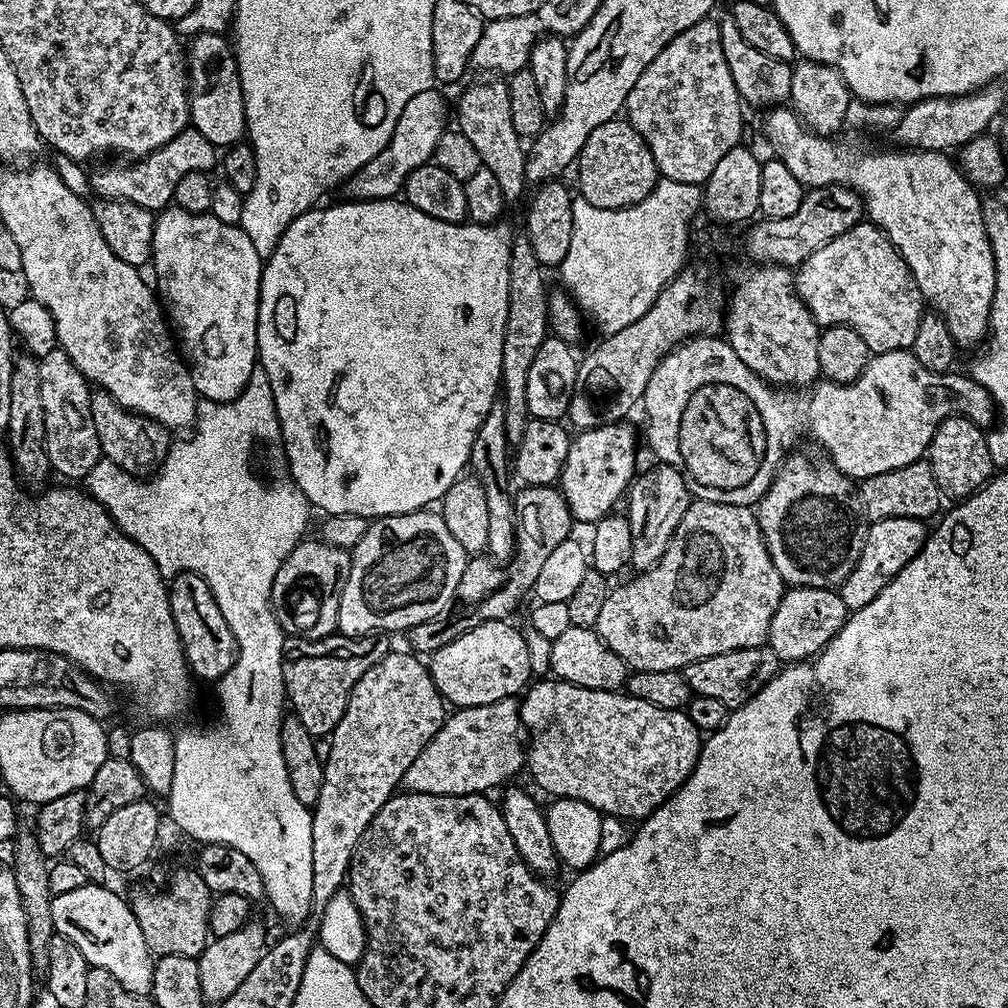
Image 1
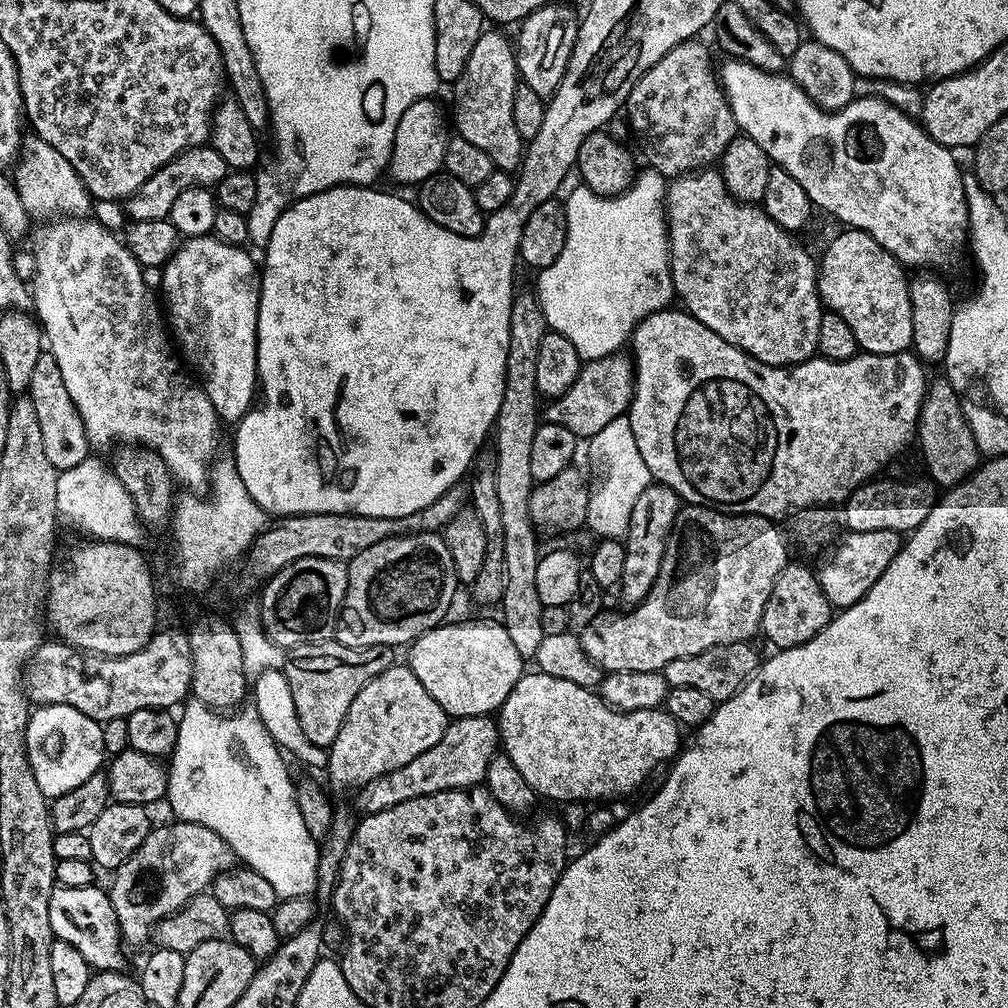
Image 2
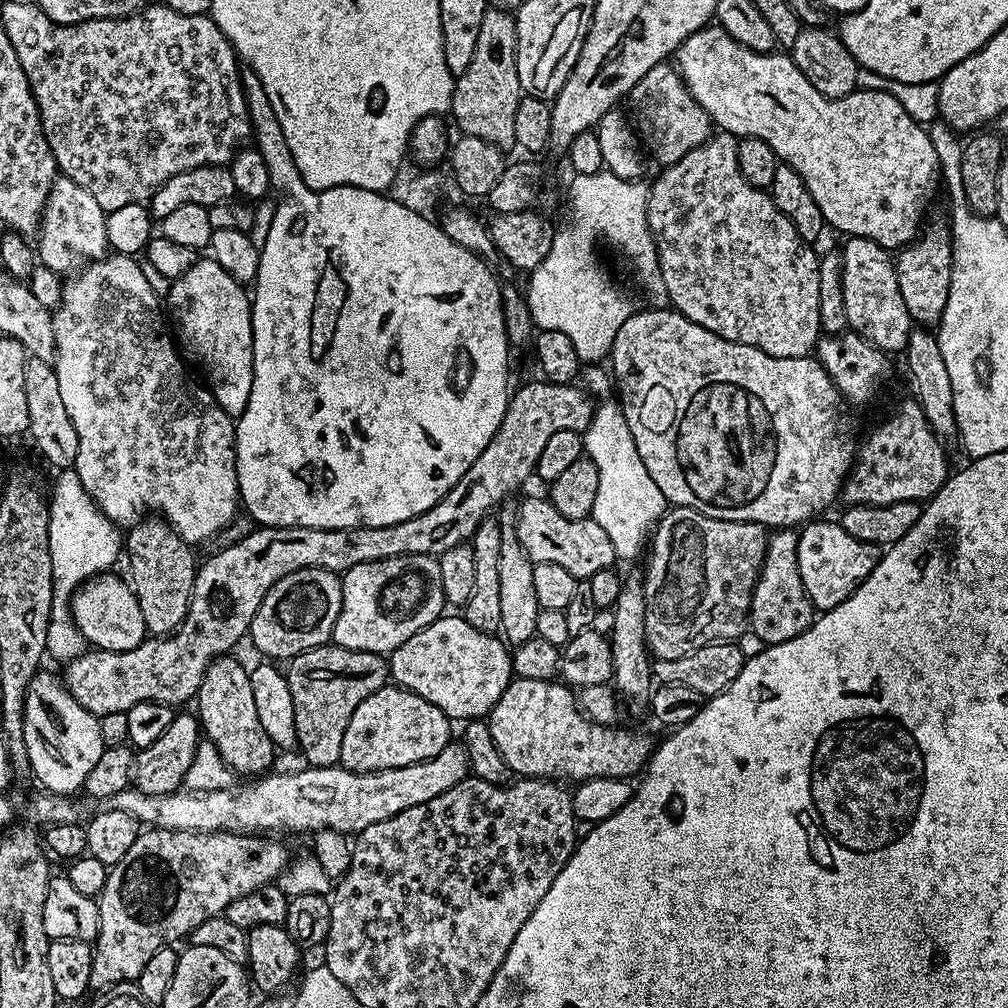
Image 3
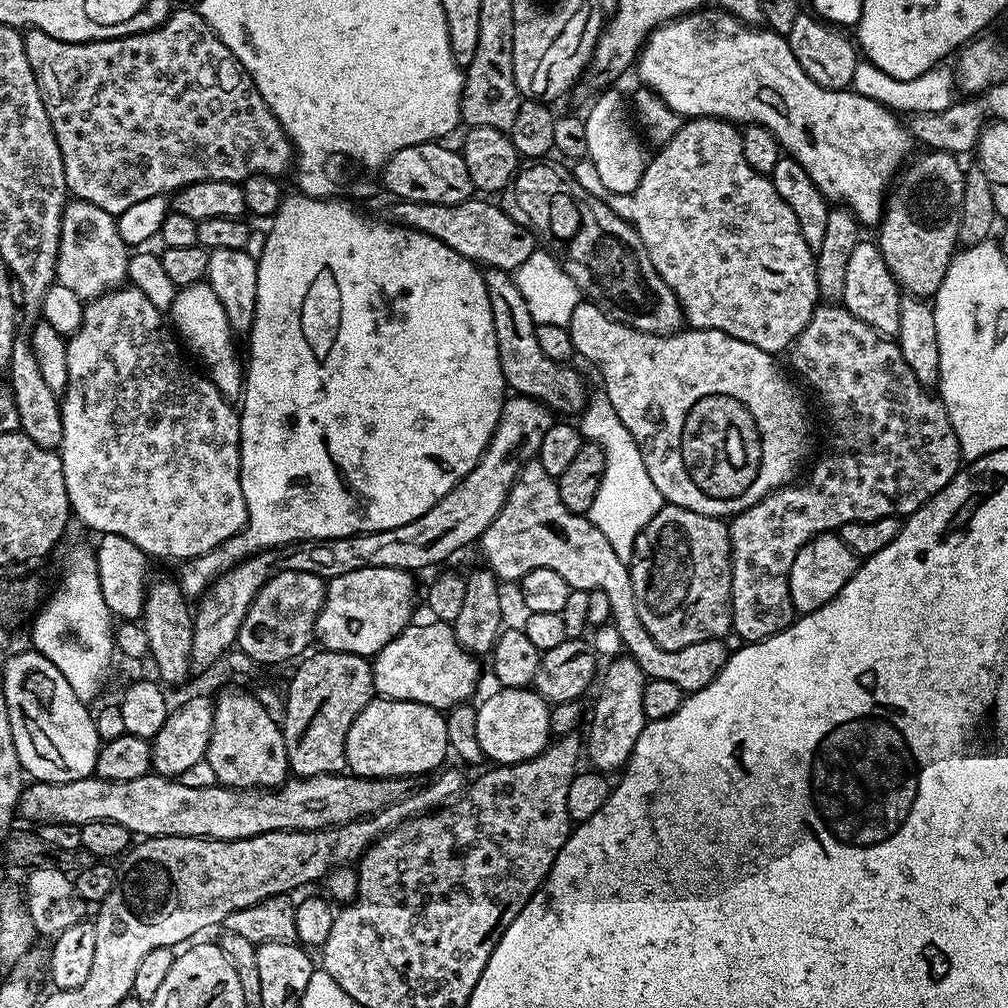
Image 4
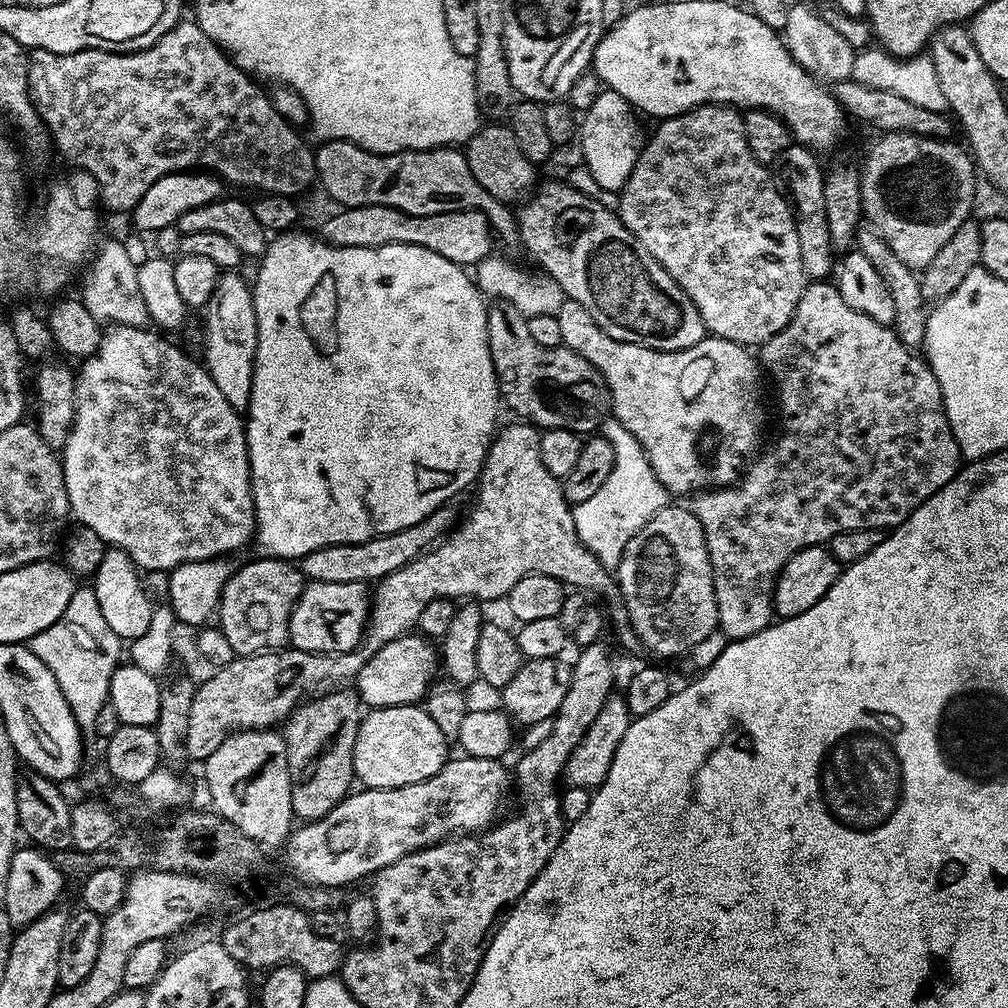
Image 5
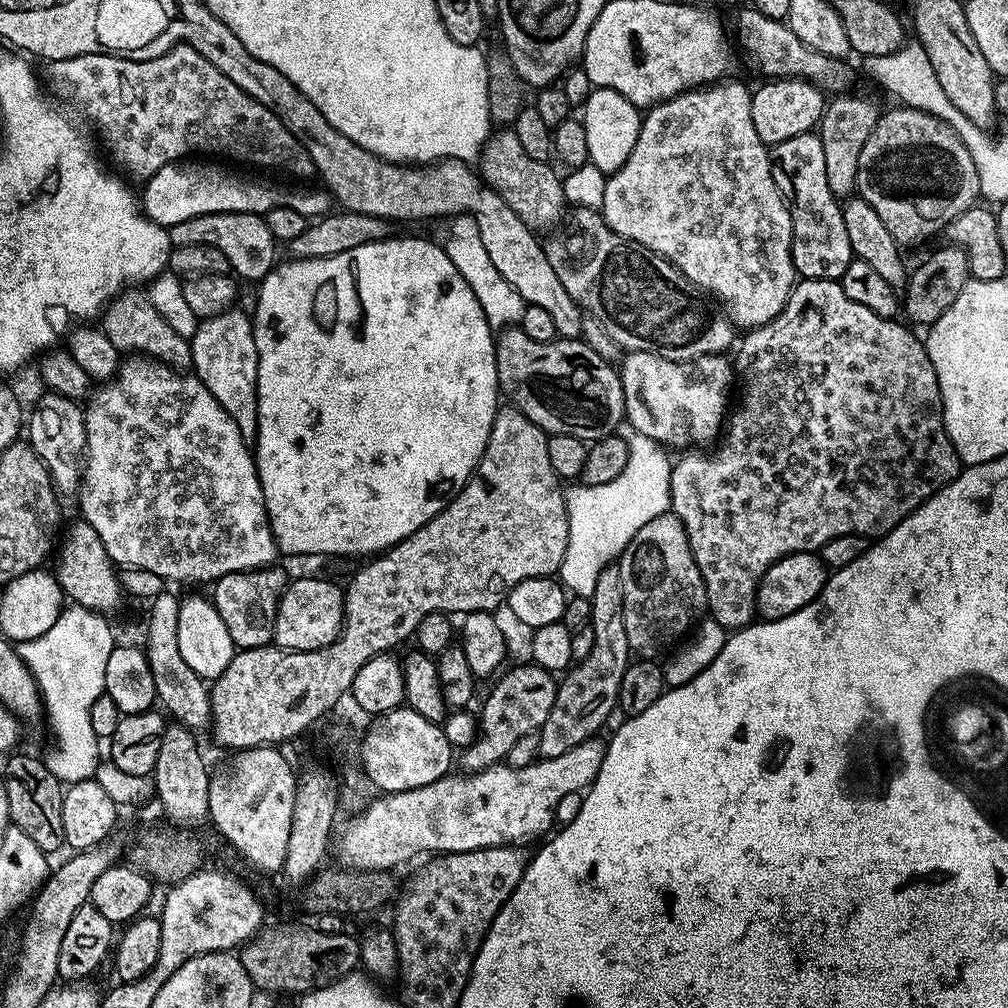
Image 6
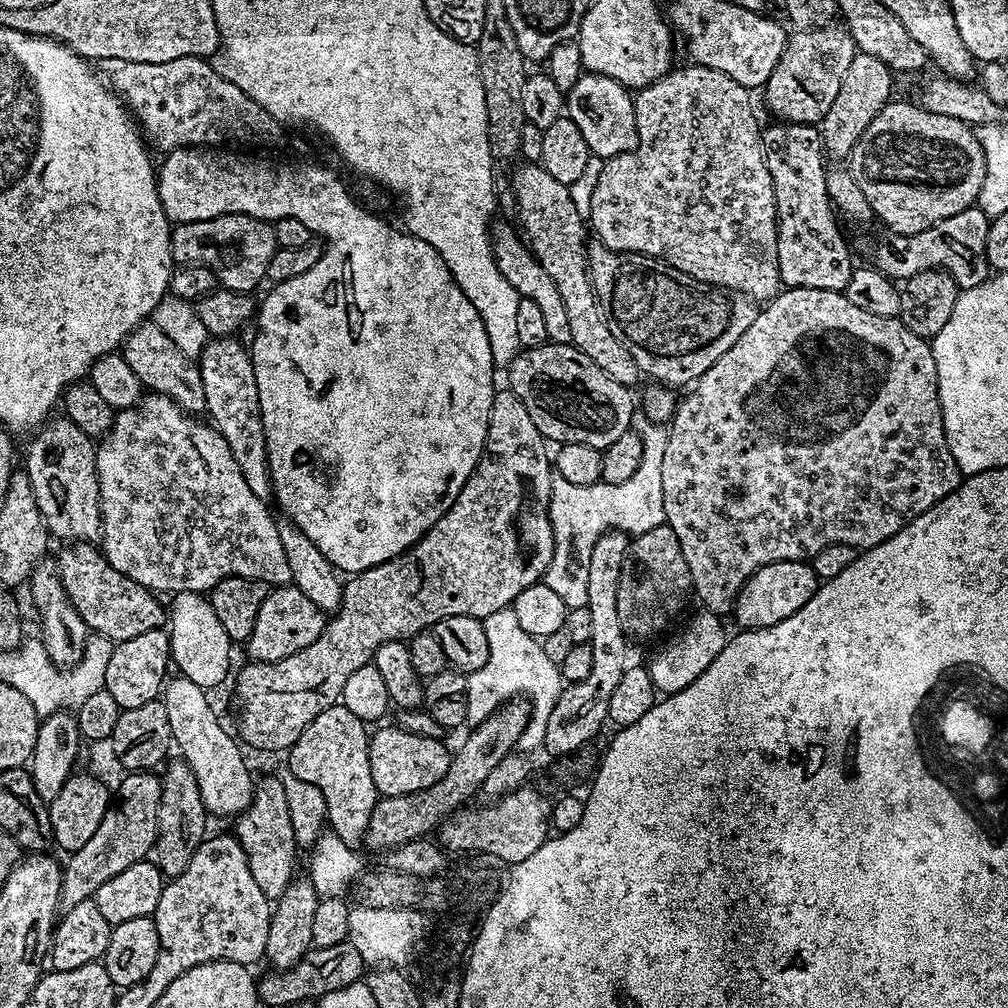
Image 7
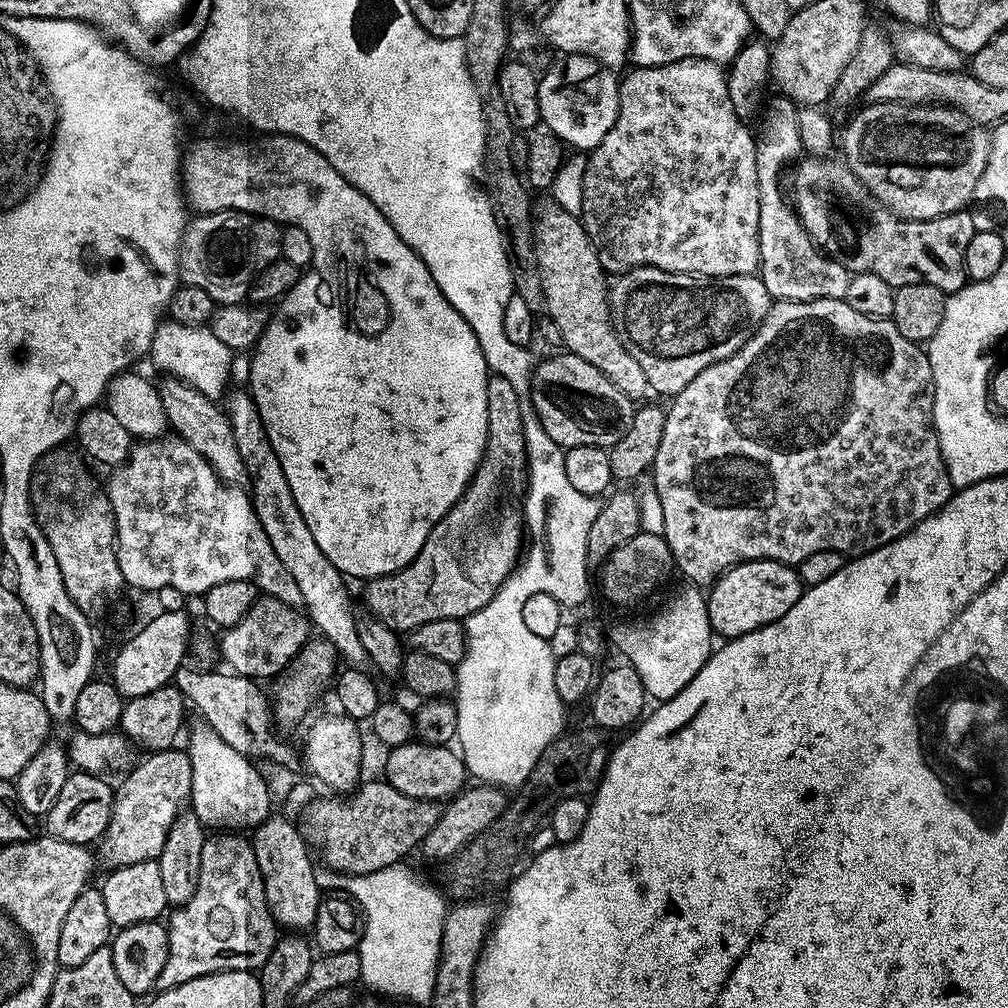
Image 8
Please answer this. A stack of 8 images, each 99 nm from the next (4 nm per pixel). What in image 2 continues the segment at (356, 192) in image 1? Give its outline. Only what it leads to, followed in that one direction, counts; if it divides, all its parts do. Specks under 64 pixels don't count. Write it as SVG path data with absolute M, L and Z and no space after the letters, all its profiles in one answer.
M433 97L419 99L411 103L403 111L395 130L394 146L391 161L387 166L388 176L400 184L413 184L413 186L424 183L430 177L443 169L445 150L450 135L450 124L444 107L437 103Z

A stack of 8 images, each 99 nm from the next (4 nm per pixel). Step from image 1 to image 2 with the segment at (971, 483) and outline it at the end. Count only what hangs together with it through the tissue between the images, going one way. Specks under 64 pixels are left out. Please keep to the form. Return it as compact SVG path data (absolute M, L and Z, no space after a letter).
M940 378L927 385L924 401L920 407L920 420L916 423L915 439L920 440L920 452L924 455L924 468L927 479L941 489L954 488L967 480L982 463L982 454L968 420L964 417L964 408L960 405L954 386L947 378Z

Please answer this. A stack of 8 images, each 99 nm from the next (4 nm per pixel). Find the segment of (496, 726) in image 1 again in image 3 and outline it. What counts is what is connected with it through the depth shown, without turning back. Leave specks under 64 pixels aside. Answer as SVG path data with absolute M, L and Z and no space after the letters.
M450 742L434 758L414 762L410 766L387 768L381 772L351 772L343 766L331 768L301 767L301 772L292 772L289 776L272 776L264 774L251 782L240 782L235 786L219 788L213 792L189 792L181 790L171 792L169 796L142 794L134 787L114 794L106 802L110 810L122 810L122 814L130 814L141 826L153 828L169 828L170 830L186 830L187 832L238 832L256 834L259 828L289 828L292 832L308 832L315 834L321 828L329 828L335 832L358 834L366 830L366 826L374 826L374 822L386 822L386 818L394 818L394 814L402 814L402 810L410 810L410 806L418 806L430 802L430 798L438 798L438 794L446 794L458 782L469 775L468 749L463 743Z

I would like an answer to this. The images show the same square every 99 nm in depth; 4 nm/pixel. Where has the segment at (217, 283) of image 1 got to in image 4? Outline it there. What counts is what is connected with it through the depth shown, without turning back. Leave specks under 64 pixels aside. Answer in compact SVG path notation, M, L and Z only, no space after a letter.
M201 282L179 289L170 309L170 324L187 355L197 356L204 363L203 371L213 386L229 402L239 401L244 391L246 368L241 353L240 356L236 353L236 344L232 341L234 333L226 318L226 310L222 310L222 302L218 302L218 294L214 294L211 286Z

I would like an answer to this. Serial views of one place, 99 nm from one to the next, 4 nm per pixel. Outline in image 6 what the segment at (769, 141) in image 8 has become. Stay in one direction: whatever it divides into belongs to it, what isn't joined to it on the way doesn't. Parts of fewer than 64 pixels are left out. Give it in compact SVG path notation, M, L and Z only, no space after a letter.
M815 131L786 138L786 142L771 145L772 171L776 173L776 183L784 193L792 215L792 261L797 277L806 280L841 280L846 274L846 266L853 260L850 237L846 234L846 222L842 222L842 204L830 190L826 182L826 161L822 154L822 142Z

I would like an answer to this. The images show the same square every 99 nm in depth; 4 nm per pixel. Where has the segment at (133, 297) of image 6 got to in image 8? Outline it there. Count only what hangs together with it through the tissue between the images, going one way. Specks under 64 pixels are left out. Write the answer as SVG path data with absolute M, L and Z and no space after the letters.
M164 378L158 387L162 398L162 410L166 410L168 428L175 435L181 436L187 444L194 446L206 462L218 474L218 478L225 484L233 486L247 485L248 475L242 466L242 458L238 455L238 446L234 443L234 432L223 407L215 408L216 404L210 397L203 396L198 389L188 386L183 380Z

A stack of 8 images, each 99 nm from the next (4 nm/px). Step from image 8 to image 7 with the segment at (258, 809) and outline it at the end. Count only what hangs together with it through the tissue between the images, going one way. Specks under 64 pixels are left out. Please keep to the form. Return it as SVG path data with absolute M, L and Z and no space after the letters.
M181 674L173 675L162 689L166 715L170 717L172 739L175 747L180 747L179 755L187 761L198 778L198 790L202 794L204 808L213 817L235 818L252 804L254 776L242 762L237 737L233 733L232 737L220 725L208 696L205 688L190 682Z

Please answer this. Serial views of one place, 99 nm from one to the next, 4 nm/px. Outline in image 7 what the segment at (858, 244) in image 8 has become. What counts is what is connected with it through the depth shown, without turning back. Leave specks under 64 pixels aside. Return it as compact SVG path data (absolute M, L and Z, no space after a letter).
M973 206L922 230L918 234L888 232L876 244L871 263L897 282L903 282L922 270L941 268L949 272L960 289L973 288L989 279L990 269L986 258L986 234L990 218L983 208Z

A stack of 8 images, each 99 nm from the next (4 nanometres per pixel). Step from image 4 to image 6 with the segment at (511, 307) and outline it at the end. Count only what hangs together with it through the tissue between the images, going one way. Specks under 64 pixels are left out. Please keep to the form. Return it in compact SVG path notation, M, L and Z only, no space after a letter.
M509 326L495 337L496 342L496 369L498 370L498 382L500 383L500 391L506 397L509 396L511 403L522 414L526 414L526 418L530 418L530 422L534 422L544 432L557 436L558 434L570 434L574 438L585 442L600 440L603 436L613 435L625 423L624 415L624 391L622 390L622 382L620 381L619 371L609 361L602 359L598 354L594 354L594 350L590 350L590 346L585 344L580 338L557 338L550 342L534 342L534 338L526 338L526 334L519 326Z

